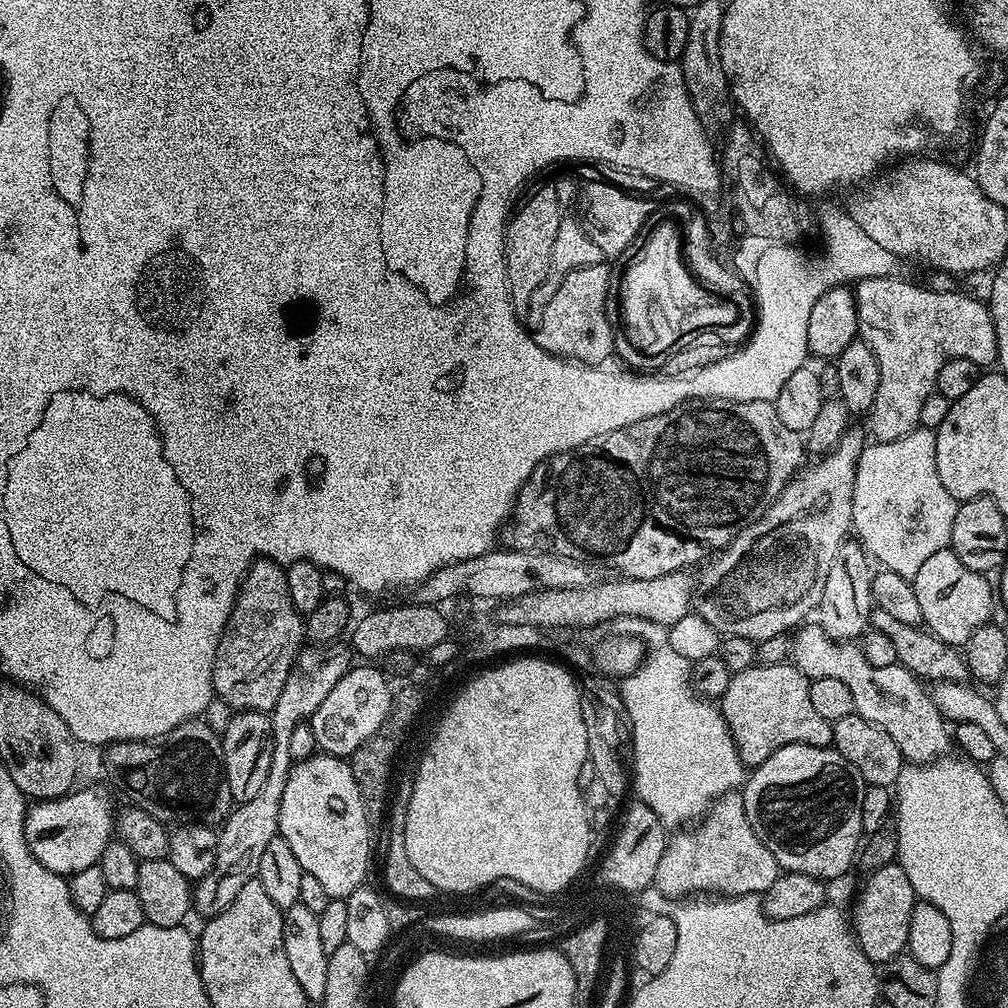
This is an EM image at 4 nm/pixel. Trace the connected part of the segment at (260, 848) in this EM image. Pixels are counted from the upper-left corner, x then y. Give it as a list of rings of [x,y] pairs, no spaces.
[[[333,642],[304,646],[293,662],[293,668],[286,678],[282,692],[270,711],[272,721],[272,741],[274,754],[270,758],[270,775],[266,778],[262,790],[250,798],[250,802],[236,804],[223,821],[216,842],[216,861],[214,866],[202,879],[195,881],[192,888],[192,903],[195,911],[201,912],[204,918],[216,916],[226,910],[238,898],[238,890],[246,886],[256,876],[258,862],[262,862],[262,854],[270,838],[280,831],[280,803],[282,792],[286,790],[286,778],[294,763],[290,754],[290,734],[294,734],[294,726],[305,723],[322,706],[322,701],[329,696],[330,690],[338,686],[340,679],[353,667],[354,653],[347,643]]]

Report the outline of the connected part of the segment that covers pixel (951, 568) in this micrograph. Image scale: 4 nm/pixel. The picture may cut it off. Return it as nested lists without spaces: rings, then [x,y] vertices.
[[[951,547],[930,554],[918,574],[911,577],[914,594],[918,594],[918,607],[922,610],[923,627],[942,642],[964,646],[979,627],[993,619],[994,584],[988,580],[991,579],[985,573],[975,572],[970,570],[970,566],[965,566]]]

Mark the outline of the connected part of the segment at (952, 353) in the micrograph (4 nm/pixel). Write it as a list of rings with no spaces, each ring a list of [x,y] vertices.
[[[879,276],[878,278],[866,278],[859,281],[855,285],[854,295],[856,297],[856,313],[858,314],[859,339],[865,340],[870,346],[870,350],[874,350],[874,354],[878,358],[878,374],[880,381],[878,382],[878,394],[874,398],[874,406],[872,411],[867,413],[866,423],[867,431],[870,433],[871,439],[876,442],[890,442],[894,438],[902,438],[906,434],[910,434],[921,423],[920,415],[924,412],[924,403],[928,400],[928,395],[935,393],[936,379],[942,366],[946,366],[952,359],[970,359],[979,366],[992,366],[997,363],[996,358],[996,327],[992,321],[991,311],[983,299],[975,300],[972,296],[963,296],[960,292],[935,292],[932,288],[919,288],[916,284],[904,280],[900,276]]]

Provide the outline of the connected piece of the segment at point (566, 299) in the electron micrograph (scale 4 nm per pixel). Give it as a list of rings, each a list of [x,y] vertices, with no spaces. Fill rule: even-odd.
[[[607,263],[595,264],[594,266],[582,266],[578,270],[570,270],[566,278],[562,278],[562,286],[558,286],[554,298],[546,302],[546,311],[535,325],[534,335],[538,346],[546,350],[552,356],[562,356],[565,360],[576,360],[579,364],[600,366],[605,363],[604,359],[613,355],[612,327],[608,317],[608,267]]]

